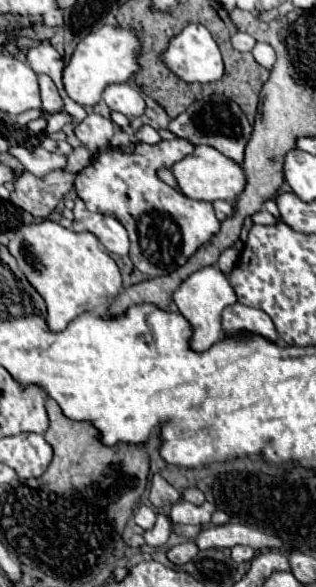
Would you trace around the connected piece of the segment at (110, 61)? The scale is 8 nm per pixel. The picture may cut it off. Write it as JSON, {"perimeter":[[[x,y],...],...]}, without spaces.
{"perimeter":[[[102,27],[86,35],[74,49],[70,63],[62,69],[62,83],[68,97],[82,107],[94,107],[102,99],[102,91],[106,85],[124,83],[136,73],[136,49],[138,39],[124,29]]]}

